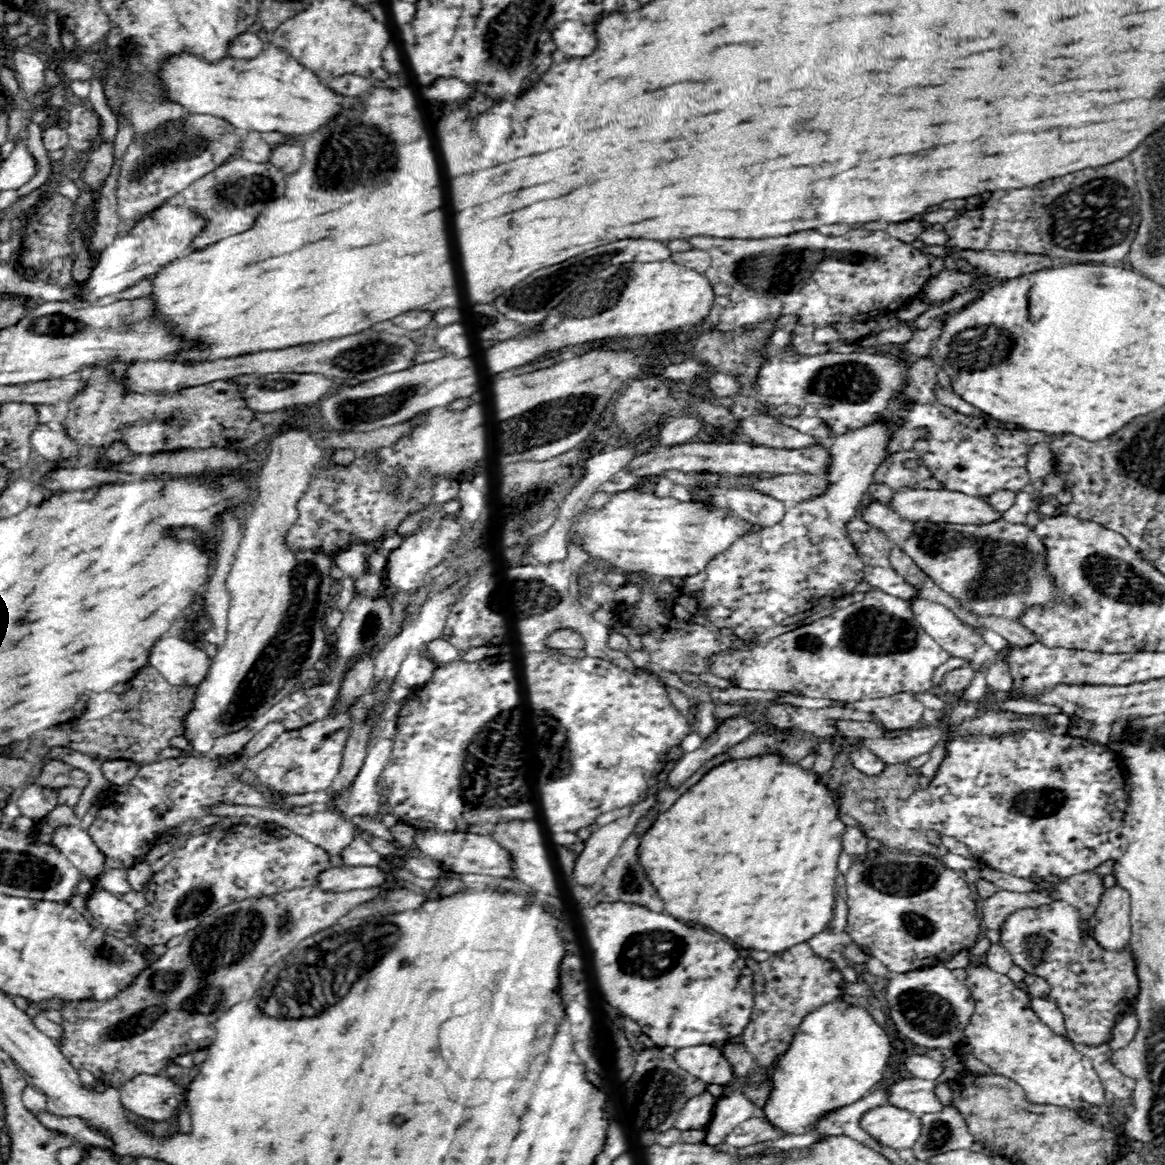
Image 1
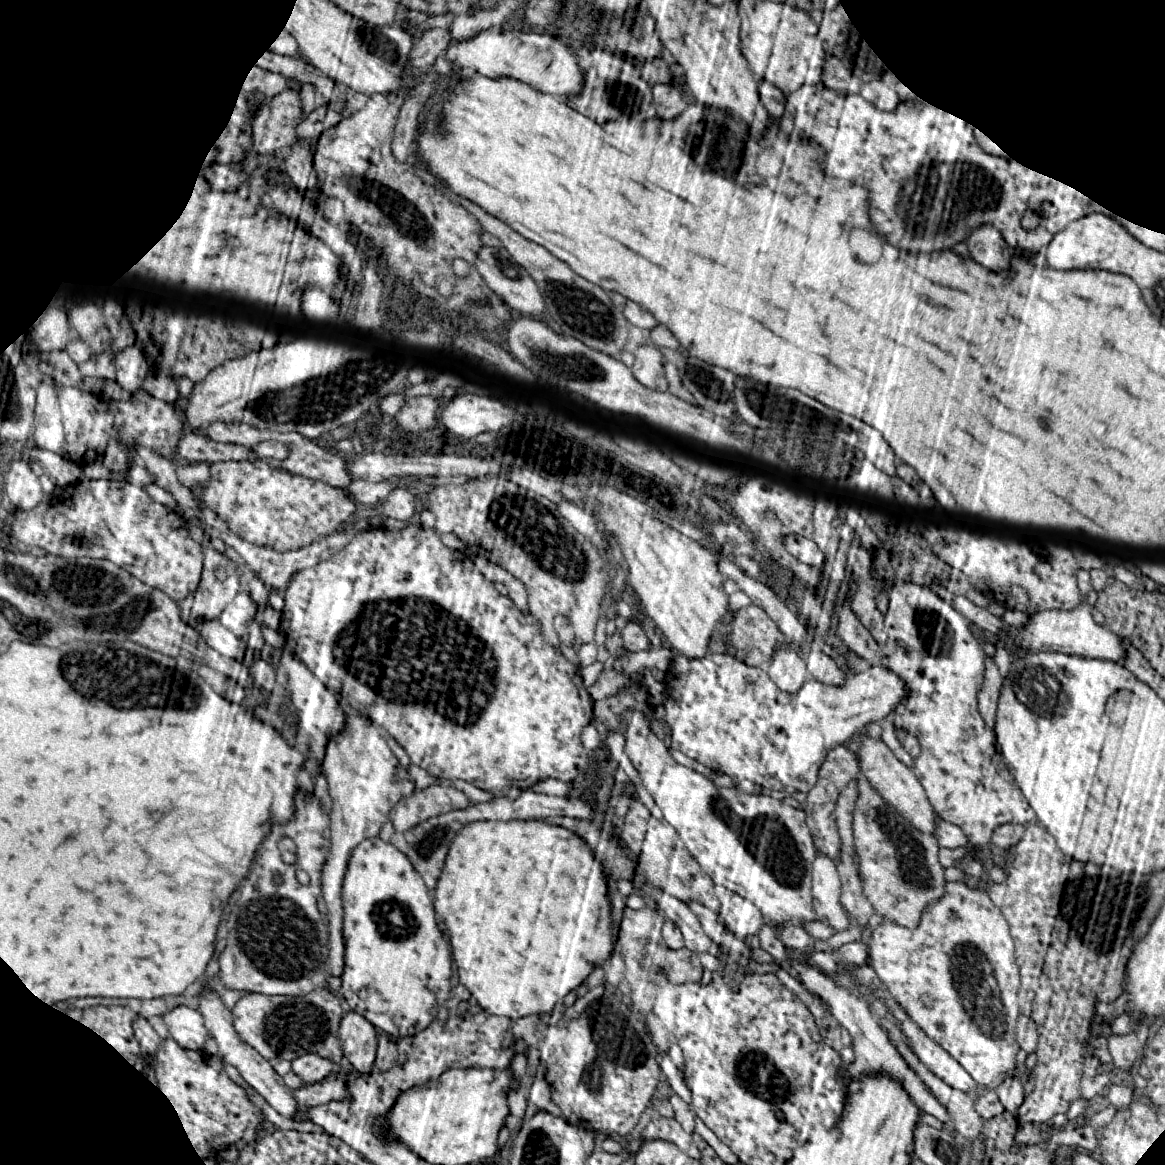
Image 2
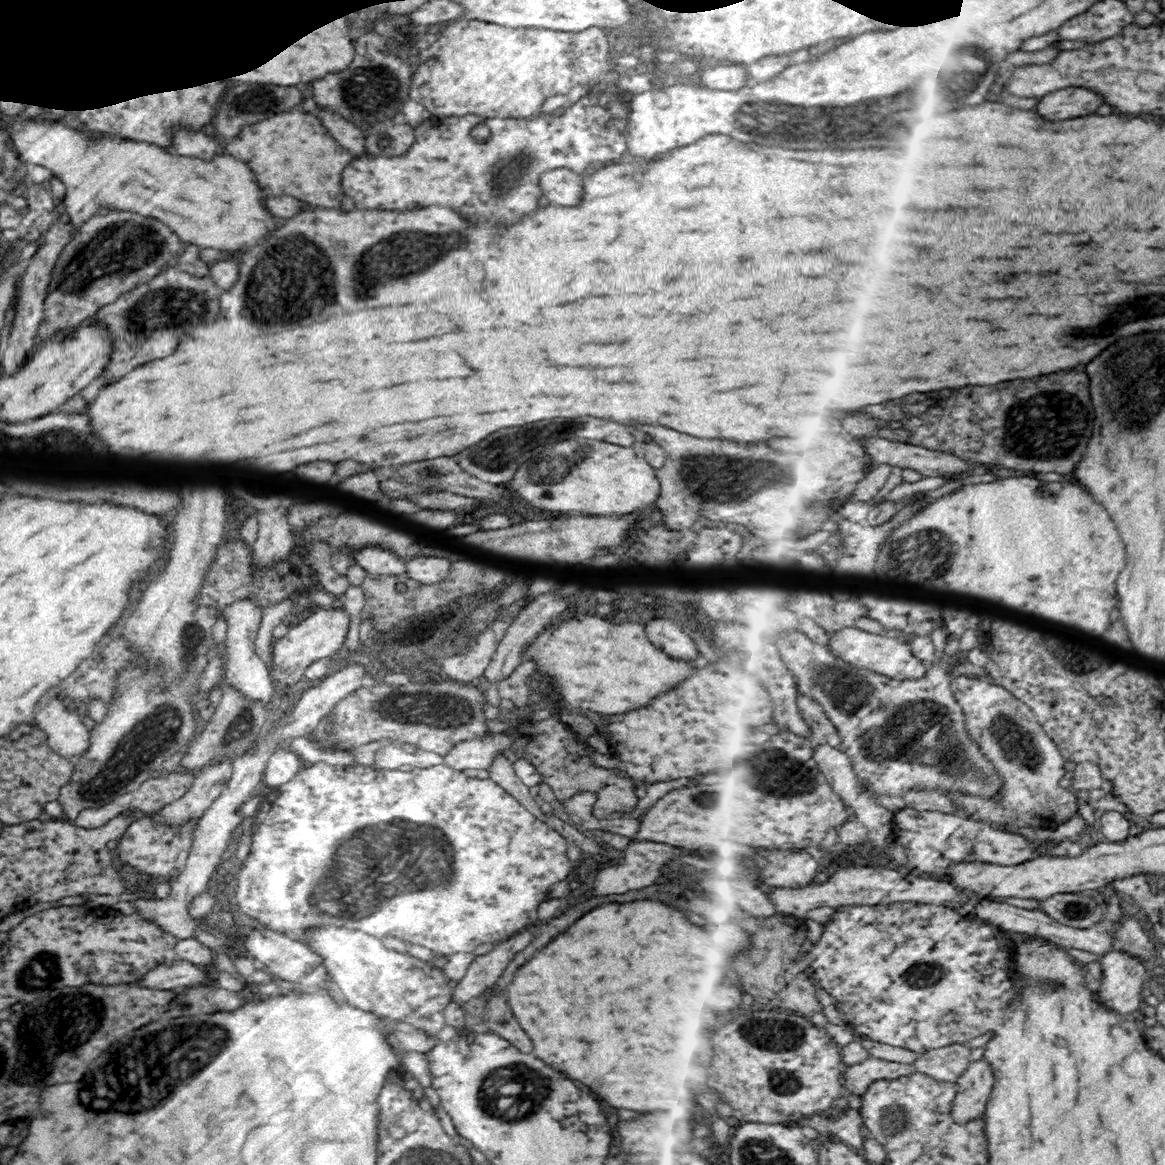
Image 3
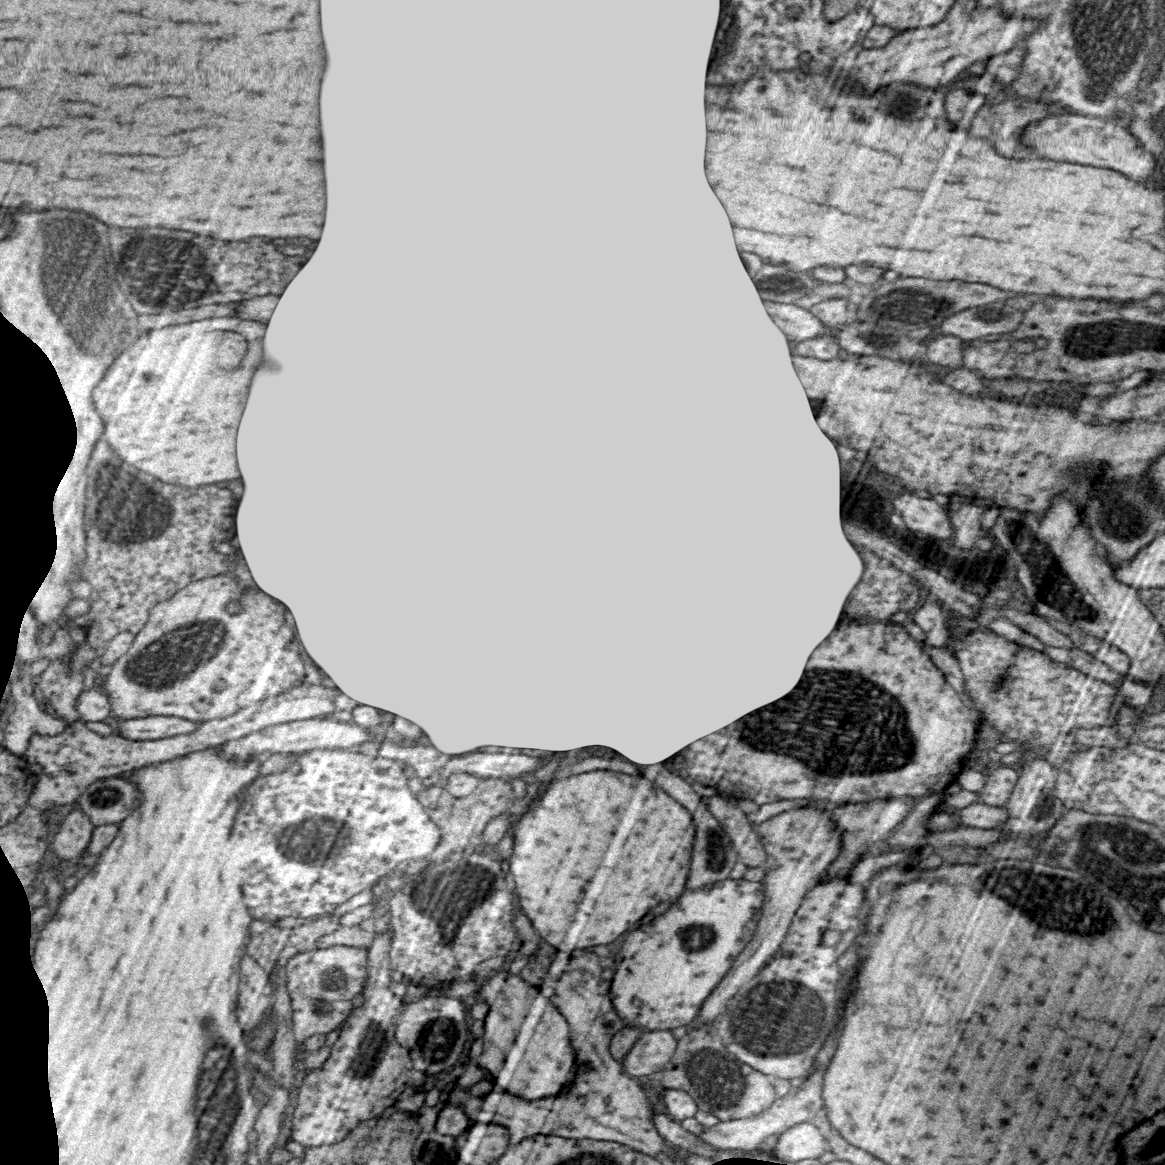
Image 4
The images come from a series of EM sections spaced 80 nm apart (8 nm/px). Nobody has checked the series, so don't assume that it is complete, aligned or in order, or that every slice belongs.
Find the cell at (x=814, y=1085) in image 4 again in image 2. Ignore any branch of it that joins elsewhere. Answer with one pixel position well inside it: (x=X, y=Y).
(x=259, y=1074)

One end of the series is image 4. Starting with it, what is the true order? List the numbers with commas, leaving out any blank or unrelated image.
4, 2, 1, 3

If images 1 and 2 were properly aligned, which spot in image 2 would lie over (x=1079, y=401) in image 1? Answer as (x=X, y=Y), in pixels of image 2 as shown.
(x=1075, y=812)

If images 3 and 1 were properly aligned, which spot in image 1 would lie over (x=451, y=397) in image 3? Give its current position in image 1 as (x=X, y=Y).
(x=485, y=249)

